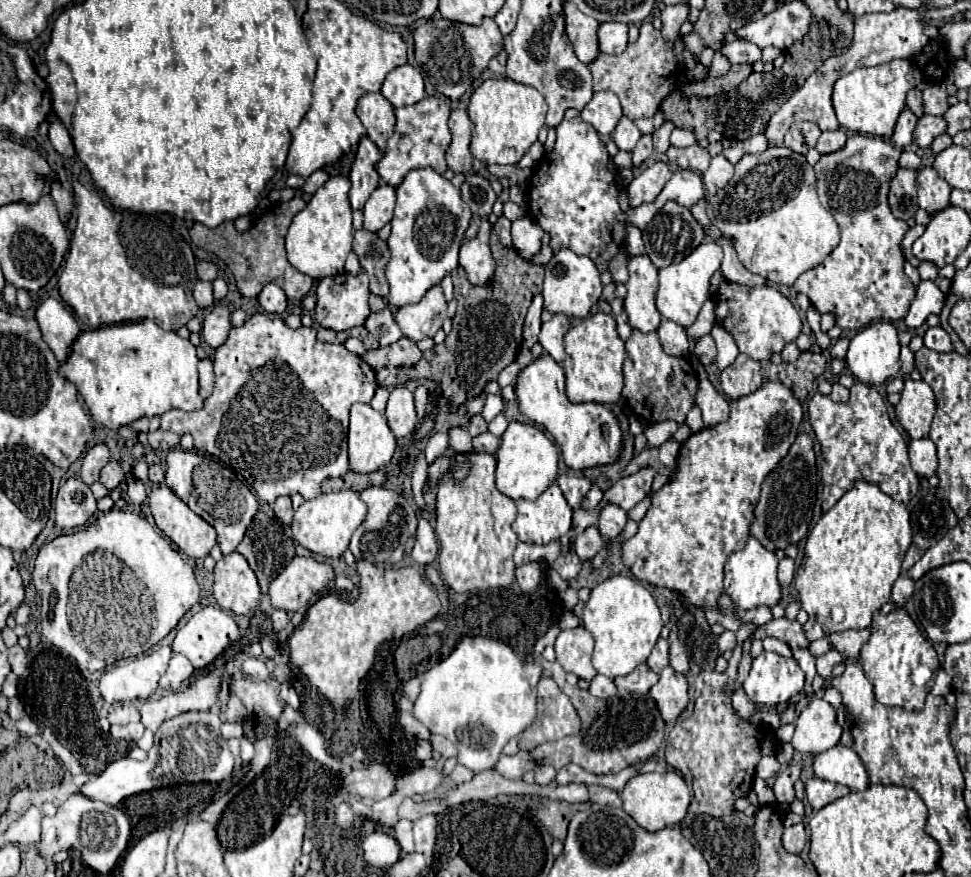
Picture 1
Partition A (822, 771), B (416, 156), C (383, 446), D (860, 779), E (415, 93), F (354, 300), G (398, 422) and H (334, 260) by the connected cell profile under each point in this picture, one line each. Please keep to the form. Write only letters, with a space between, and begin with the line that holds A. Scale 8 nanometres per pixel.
A D
B
C
E
F
G
H

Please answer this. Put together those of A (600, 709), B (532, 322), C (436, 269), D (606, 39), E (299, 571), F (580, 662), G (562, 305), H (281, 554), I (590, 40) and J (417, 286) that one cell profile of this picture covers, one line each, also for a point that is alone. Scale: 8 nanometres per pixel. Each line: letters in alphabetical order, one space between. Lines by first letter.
A
B
C J
D
E
F
G
H
I

